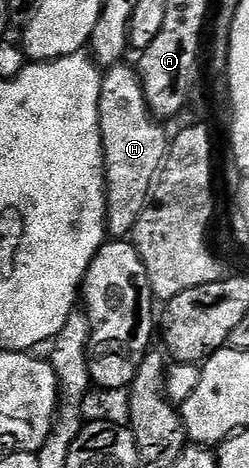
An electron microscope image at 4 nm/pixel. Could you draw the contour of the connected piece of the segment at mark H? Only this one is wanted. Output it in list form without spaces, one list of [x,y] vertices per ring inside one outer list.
[[[128,63],[116,64],[113,68],[104,69],[101,78],[101,93],[99,94],[99,126],[101,127],[101,145],[105,155],[105,227],[108,235],[113,238],[132,237],[135,222],[139,222],[139,214],[143,214],[149,203],[149,191],[161,163],[169,152],[170,137],[160,123],[149,111],[141,77],[136,67],[128,68]]]

